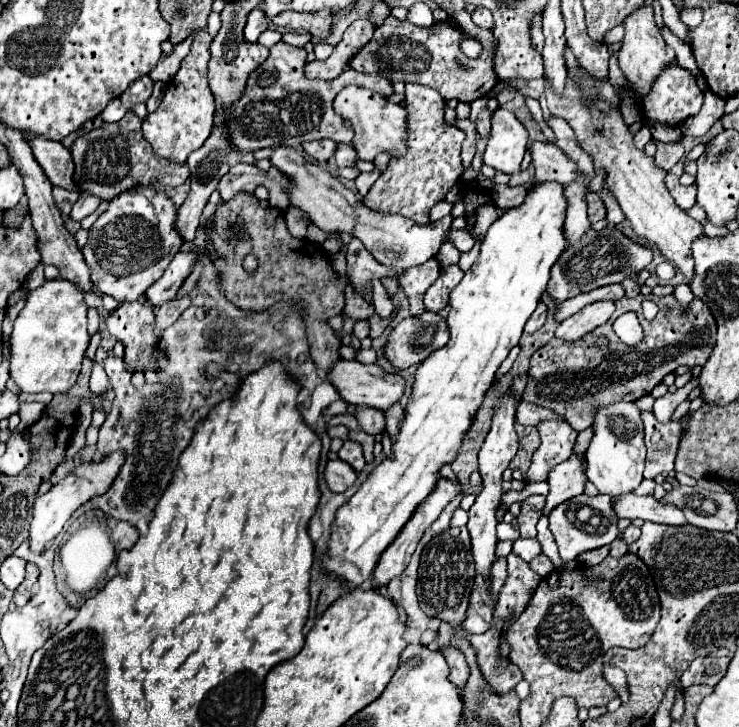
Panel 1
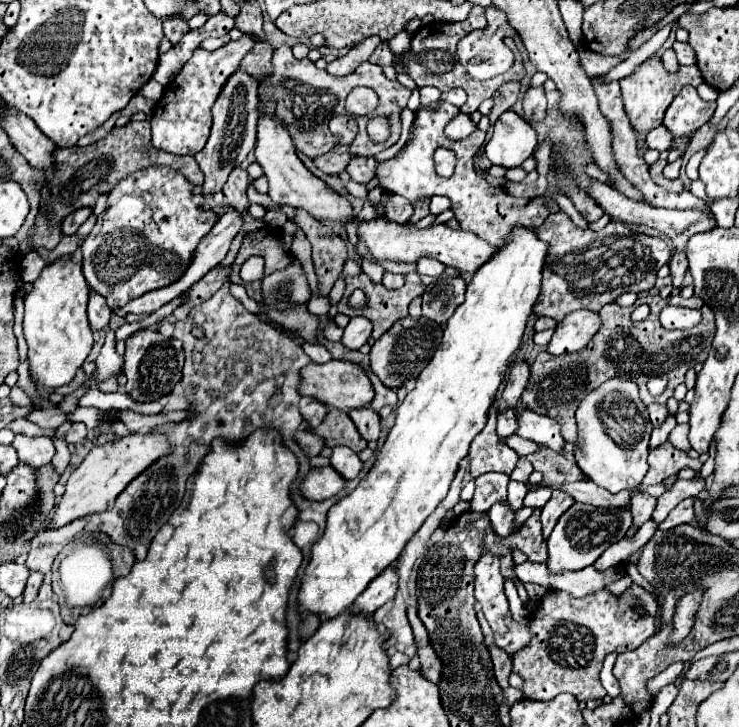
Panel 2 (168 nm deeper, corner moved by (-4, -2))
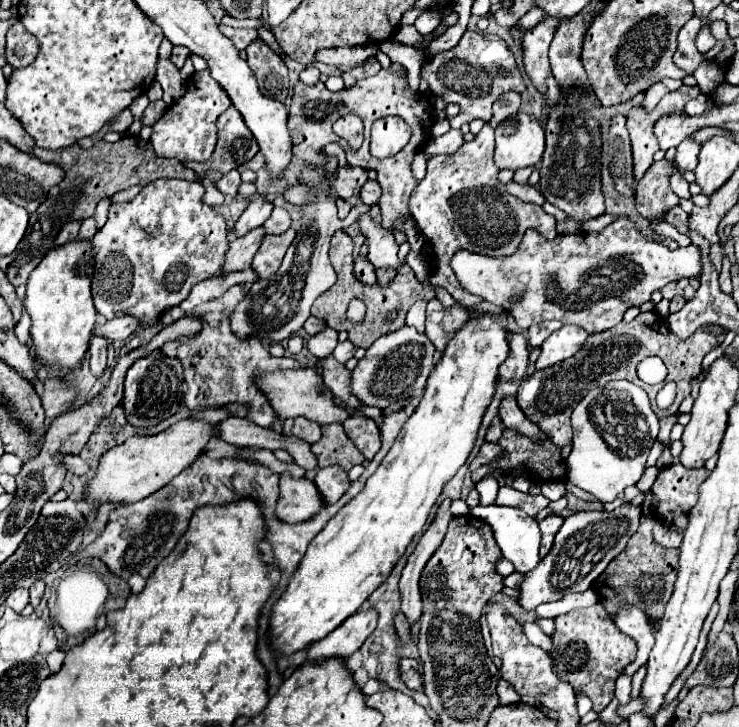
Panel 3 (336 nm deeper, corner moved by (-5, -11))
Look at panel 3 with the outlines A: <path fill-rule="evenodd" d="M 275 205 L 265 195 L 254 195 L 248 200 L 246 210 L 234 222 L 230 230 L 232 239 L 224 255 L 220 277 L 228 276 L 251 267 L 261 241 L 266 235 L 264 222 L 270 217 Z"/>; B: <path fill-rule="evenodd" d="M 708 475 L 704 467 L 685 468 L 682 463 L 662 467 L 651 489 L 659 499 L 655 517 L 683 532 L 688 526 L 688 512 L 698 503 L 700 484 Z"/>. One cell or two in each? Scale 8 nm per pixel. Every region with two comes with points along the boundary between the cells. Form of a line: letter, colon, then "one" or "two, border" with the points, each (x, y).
A: two, border (263, 225), (254, 227), (243, 235), (232, 238)
B: one

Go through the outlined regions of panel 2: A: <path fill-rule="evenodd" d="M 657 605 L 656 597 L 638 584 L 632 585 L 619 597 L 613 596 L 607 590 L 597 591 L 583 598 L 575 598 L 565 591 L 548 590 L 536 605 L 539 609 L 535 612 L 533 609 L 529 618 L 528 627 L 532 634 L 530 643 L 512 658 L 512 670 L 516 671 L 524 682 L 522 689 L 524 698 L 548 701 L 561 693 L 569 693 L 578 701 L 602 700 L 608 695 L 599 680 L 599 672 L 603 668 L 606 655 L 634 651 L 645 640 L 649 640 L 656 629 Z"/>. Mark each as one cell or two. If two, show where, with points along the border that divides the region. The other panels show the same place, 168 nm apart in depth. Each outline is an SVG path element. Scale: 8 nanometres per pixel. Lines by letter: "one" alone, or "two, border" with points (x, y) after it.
A: one

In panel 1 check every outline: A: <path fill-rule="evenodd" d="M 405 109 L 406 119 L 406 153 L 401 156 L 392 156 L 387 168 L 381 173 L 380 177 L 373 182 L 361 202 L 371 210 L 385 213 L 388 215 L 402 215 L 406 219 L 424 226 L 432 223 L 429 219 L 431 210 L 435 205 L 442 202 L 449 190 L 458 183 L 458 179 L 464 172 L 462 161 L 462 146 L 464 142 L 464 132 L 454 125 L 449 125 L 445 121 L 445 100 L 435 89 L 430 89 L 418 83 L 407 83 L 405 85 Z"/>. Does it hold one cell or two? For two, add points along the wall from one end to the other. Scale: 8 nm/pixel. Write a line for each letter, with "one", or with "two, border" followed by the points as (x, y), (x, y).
A: one

